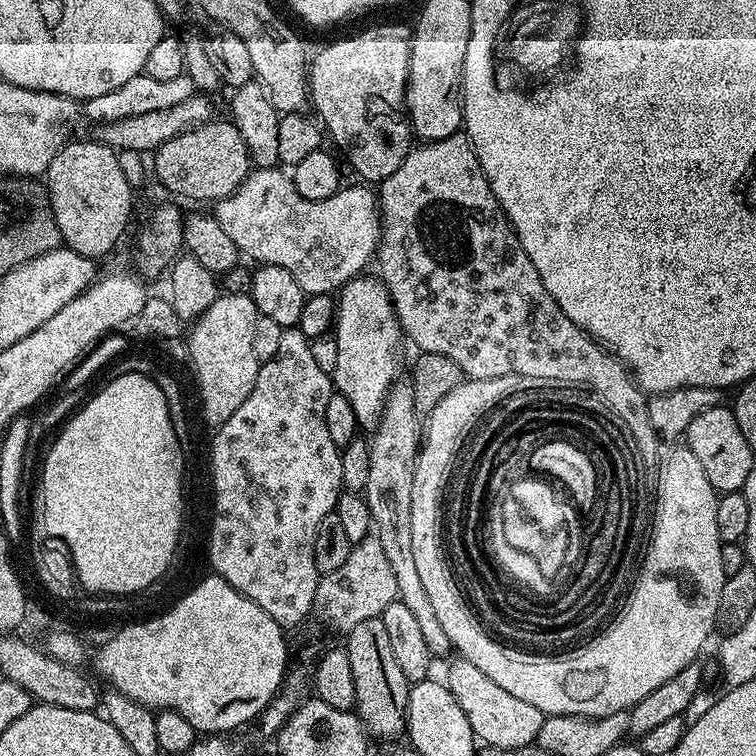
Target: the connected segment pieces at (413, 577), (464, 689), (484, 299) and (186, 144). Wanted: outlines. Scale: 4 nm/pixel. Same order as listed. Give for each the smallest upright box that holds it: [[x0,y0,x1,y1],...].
[[362,379,454,658],[446,658,544,748],[378,134,662,474],[154,118,250,202]]

